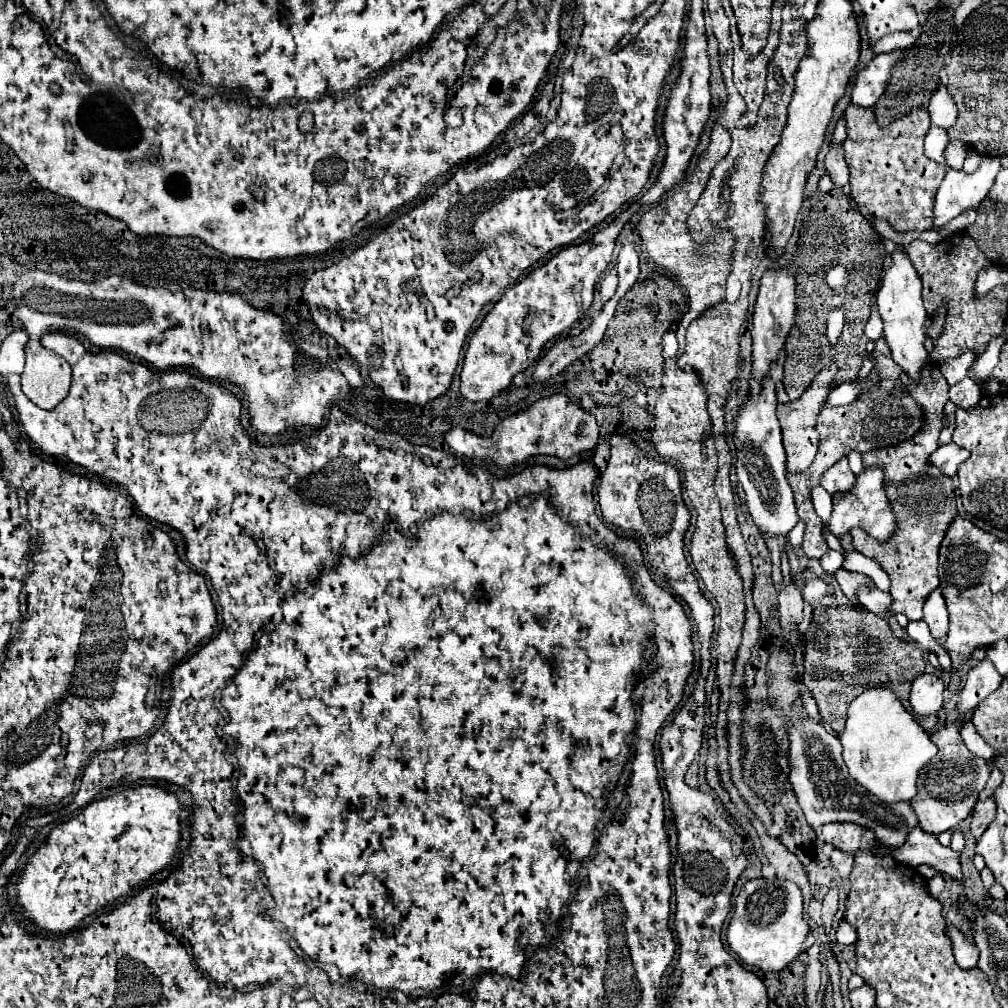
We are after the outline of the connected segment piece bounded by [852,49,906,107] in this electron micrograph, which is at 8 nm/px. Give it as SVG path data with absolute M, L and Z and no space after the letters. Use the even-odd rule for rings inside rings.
M894 49L890 53L876 55L868 67L864 67L856 75L856 85L852 91L852 103L858 107L874 107L876 101L882 97L882 93L888 87L890 71L896 63L904 59L902 49Z

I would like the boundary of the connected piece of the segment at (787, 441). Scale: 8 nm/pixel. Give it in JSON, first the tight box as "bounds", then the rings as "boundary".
{"bounds":[778,363,838,473],"boundary":[[[830,363],[828,367],[824,367],[818,373],[820,381],[812,381],[812,385],[804,391],[804,395],[800,399],[790,401],[790,403],[778,403],[778,421],[782,427],[782,439],[784,439],[784,447],[786,447],[786,455],[788,455],[788,473],[800,473],[800,471],[808,469],[816,457],[818,443],[820,443],[820,437],[816,433],[816,419],[818,419],[818,413],[822,411],[824,401],[830,395],[830,387],[834,383],[836,373],[838,373],[836,363]]]}

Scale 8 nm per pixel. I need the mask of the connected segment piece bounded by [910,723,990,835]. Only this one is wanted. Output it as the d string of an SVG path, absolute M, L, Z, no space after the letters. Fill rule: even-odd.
M946 723L946 727L932 733L932 741L938 745L938 753L928 765L922 767L918 777L918 797L910 803L914 805L920 827L926 833L938 835L972 815L978 795L990 777L990 765L986 759L980 759L966 749L958 727L952 723Z

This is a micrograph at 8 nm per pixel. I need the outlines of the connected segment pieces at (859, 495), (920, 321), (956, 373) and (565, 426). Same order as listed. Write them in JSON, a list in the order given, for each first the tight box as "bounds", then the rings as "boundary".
[{"bounds":[828,467,898,543],"boundary":[[[866,467],[862,473],[856,475],[856,483],[850,493],[836,495],[834,497],[834,509],[828,519],[828,529],[834,537],[844,537],[852,527],[864,529],[870,537],[874,537],[878,543],[890,541],[890,537],[898,529],[896,515],[892,513],[890,501],[884,491],[884,471],[880,467]]]},{"bounds":[876,247,930,381],"boundary":[[[898,247],[892,255],[892,265],[884,275],[884,281],[882,281],[876,297],[878,297],[878,311],[880,311],[882,321],[884,321],[884,339],[890,347],[892,359],[914,381],[920,379],[920,371],[930,363],[930,355],[924,349],[928,315],[924,311],[924,305],[922,305],[920,289],[922,289],[922,283],[920,283],[916,269],[912,267],[908,255]]]},{"bounds":[938,353,974,385],"boundary":[[[962,353],[960,357],[940,361],[938,367],[940,367],[942,375],[946,377],[946,381],[948,381],[950,385],[956,385],[956,383],[960,383],[964,377],[968,377],[968,369],[970,369],[972,361],[974,361],[974,353]]]},{"bounds":[446,393,598,467],"boundary":[[[554,393],[550,397],[538,399],[528,409],[510,415],[502,419],[492,437],[478,437],[472,431],[466,431],[462,427],[452,427],[446,433],[446,443],[454,453],[462,453],[466,457],[478,457],[478,459],[490,459],[500,467],[508,467],[514,463],[522,463],[528,457],[536,455],[556,455],[560,459],[570,459],[576,453],[590,451],[598,443],[598,425],[594,415],[580,409],[568,395]]]}]

